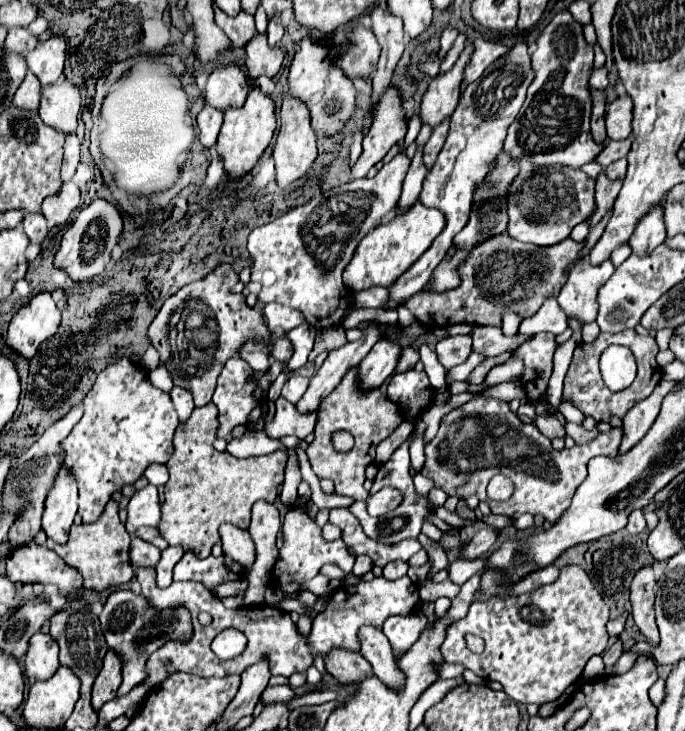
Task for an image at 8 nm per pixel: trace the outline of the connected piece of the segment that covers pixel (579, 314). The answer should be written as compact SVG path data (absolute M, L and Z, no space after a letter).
M587 258L579 260L557 296L567 318L575 318L579 324L587 324L597 318L597 290L609 280L613 270L611 260L599 266L587 264Z

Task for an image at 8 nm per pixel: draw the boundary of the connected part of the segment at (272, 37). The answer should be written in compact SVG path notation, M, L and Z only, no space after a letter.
M275 16L273 20L269 20L269 30L267 30L267 36L269 36L269 46L275 46L281 42L283 38L283 26L281 26L281 20Z

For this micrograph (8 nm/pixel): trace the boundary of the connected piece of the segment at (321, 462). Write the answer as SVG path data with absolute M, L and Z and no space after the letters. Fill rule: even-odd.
M351 370L341 384L319 404L319 420L315 426L315 440L307 446L307 456L313 466L313 472L317 478L329 478L335 484L335 492L341 496L349 496L353 500L363 500L367 504L369 516L383 516L391 512L399 502L401 494L390 486L383 487L377 494L371 494L363 488L365 482L365 470L375 458L375 448L381 440L385 440L399 424L403 422L401 410L397 404L389 404L385 396L379 390L369 392L369 396L357 396L357 382L355 382L355 370ZM333 430L349 430L355 436L355 446L341 454L335 452L331 446L331 432Z

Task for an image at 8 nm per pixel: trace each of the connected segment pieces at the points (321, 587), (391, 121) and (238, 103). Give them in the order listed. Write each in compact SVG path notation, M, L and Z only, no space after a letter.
M318 574L312 580L304 582L301 585L300 589L289 597L296 599L297 594L299 594L299 592L303 590L309 590L310 592L317 594L317 596L323 596L328 591L329 584L330 584L329 578L327 578L324 575Z
M389 86L379 104L373 110L373 122L363 138L363 152L357 164L351 168L353 178L363 178L393 144L407 134L407 116L403 108L403 98L397 86Z
M229 64L217 68L207 80L207 94L205 102L217 110L227 108L241 108L249 94L249 82L239 66Z

